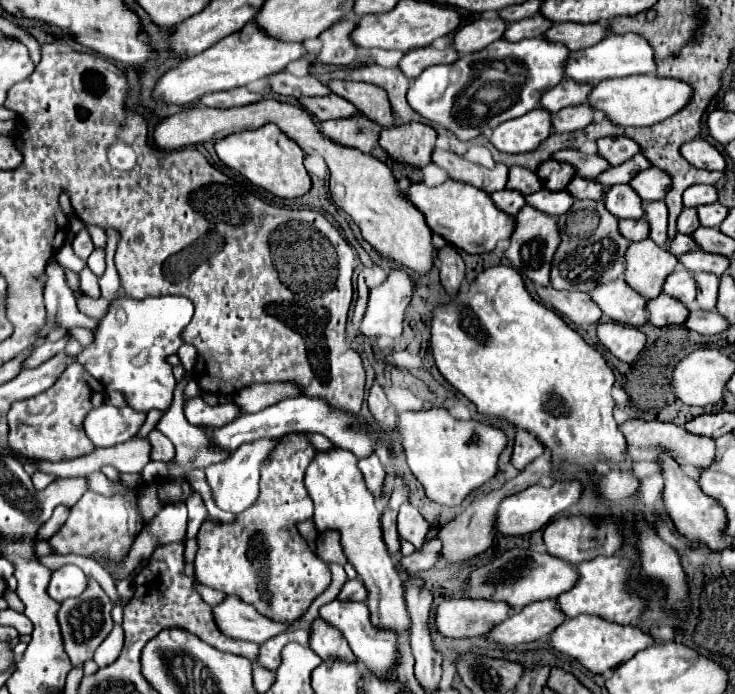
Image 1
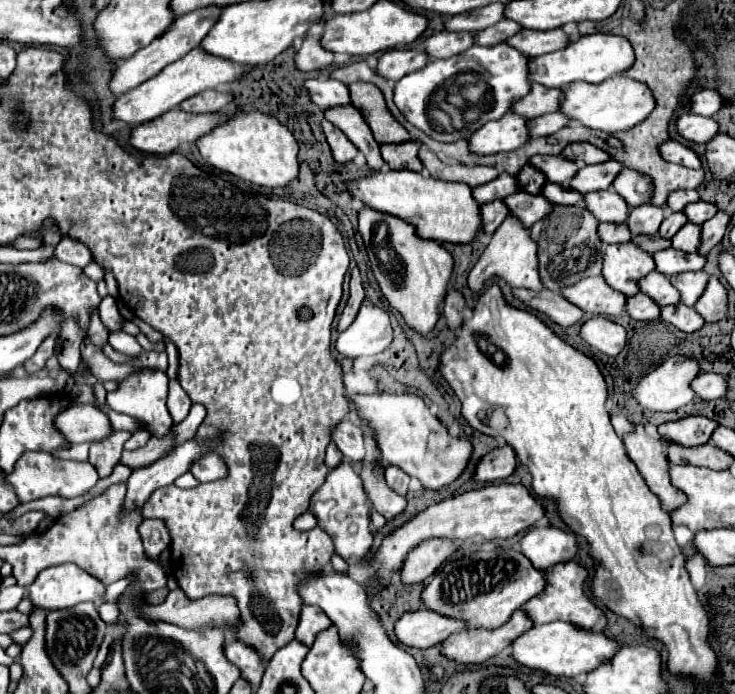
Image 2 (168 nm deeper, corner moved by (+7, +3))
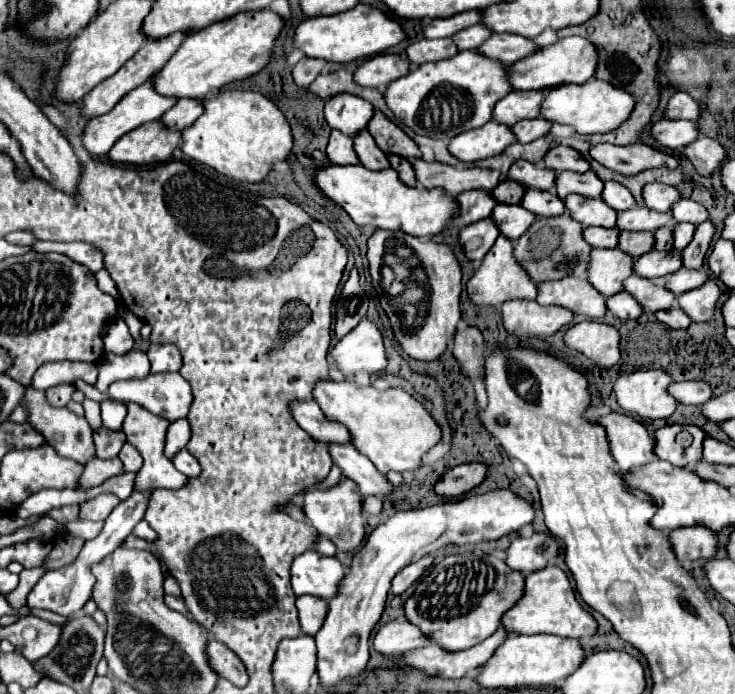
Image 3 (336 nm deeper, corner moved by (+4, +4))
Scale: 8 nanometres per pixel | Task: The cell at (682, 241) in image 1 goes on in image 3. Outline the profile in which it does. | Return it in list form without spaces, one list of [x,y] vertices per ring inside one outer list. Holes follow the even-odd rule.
[[[621,232],[619,248],[633,258],[653,250],[653,232]]]

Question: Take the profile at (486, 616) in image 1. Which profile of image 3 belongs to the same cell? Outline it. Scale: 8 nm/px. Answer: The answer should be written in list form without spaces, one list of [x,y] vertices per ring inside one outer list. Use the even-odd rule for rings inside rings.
[[[399,620],[381,626],[373,640],[373,648],[385,656],[401,656],[409,650],[423,648],[429,642],[429,636],[425,636],[421,628],[409,624],[409,620]]]

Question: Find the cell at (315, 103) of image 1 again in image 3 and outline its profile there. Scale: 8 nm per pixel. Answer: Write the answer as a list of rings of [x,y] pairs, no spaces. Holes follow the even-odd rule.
[[[369,130],[365,132],[359,132],[355,140],[355,152],[361,160],[361,164],[369,170],[385,170],[389,168],[389,160],[387,160],[387,154],[381,152],[373,140],[373,136],[369,136]]]

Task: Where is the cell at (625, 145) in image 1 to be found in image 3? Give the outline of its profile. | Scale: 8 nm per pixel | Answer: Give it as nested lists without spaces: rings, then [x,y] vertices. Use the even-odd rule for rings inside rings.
[[[555,146],[549,150],[549,154],[545,156],[545,166],[561,172],[561,170],[573,170],[573,172],[585,172],[589,168],[589,162],[575,150],[569,146]]]

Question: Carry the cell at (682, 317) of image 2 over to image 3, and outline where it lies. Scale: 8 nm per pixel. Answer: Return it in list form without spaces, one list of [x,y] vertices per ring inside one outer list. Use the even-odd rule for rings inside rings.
[[[677,306],[669,308],[669,310],[659,310],[655,316],[659,322],[663,322],[675,330],[687,330],[691,324],[689,316],[685,316],[685,312],[681,312],[681,308],[677,308]]]

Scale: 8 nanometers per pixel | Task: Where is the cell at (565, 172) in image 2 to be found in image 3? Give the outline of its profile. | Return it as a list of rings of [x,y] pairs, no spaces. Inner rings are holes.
[[[517,160],[511,166],[507,178],[515,180],[515,182],[521,182],[527,188],[539,188],[539,190],[553,192],[553,180],[557,178],[557,174],[555,172],[545,172],[545,168],[529,164],[525,160]]]

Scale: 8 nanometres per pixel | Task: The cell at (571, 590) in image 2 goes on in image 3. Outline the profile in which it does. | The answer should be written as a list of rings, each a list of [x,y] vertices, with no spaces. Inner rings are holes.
[[[549,564],[543,570],[531,572],[525,578],[523,598],[509,612],[505,612],[501,626],[507,632],[517,632],[517,634],[547,632],[547,634],[557,634],[565,638],[587,638],[597,632],[597,620],[577,602],[567,574],[555,564]]]

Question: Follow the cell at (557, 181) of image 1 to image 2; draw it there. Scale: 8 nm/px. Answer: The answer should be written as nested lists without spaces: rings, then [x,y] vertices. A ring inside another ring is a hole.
[[[524,165],[520,169],[520,173],[516,175],[516,181],[518,181],[520,191],[530,193],[530,195],[538,195],[540,189],[542,189],[542,185],[546,183],[546,179],[542,177],[542,173],[538,173],[538,169],[534,169],[532,165]]]

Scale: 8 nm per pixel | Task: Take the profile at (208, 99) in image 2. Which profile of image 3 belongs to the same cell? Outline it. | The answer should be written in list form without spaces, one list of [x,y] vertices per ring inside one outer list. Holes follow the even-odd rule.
[[[177,100],[177,104],[163,114],[163,124],[167,128],[173,128],[173,130],[183,130],[187,128],[189,124],[193,124],[203,112],[203,102],[201,100]]]

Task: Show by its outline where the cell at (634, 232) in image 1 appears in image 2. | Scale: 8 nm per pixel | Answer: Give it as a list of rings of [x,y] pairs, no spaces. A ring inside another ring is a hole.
[[[600,223],[598,225],[598,237],[602,243],[608,245],[616,245],[616,243],[626,243],[630,241],[630,231],[626,229],[626,223],[618,223],[618,225],[610,225],[610,223]]]

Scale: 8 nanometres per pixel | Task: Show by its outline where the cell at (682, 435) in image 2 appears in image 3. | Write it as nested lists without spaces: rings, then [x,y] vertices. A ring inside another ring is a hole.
[[[673,424],[663,426],[655,432],[655,454],[661,460],[671,462],[673,466],[693,468],[701,460],[701,444],[705,432],[691,424]],[[683,432],[691,436],[691,442],[683,446]]]

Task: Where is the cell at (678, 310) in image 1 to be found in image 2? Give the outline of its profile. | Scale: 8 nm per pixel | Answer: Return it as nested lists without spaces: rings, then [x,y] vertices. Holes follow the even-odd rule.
[[[636,293],[632,297],[626,297],[626,313],[636,321],[654,321],[660,317],[660,307],[650,301],[650,297]]]

